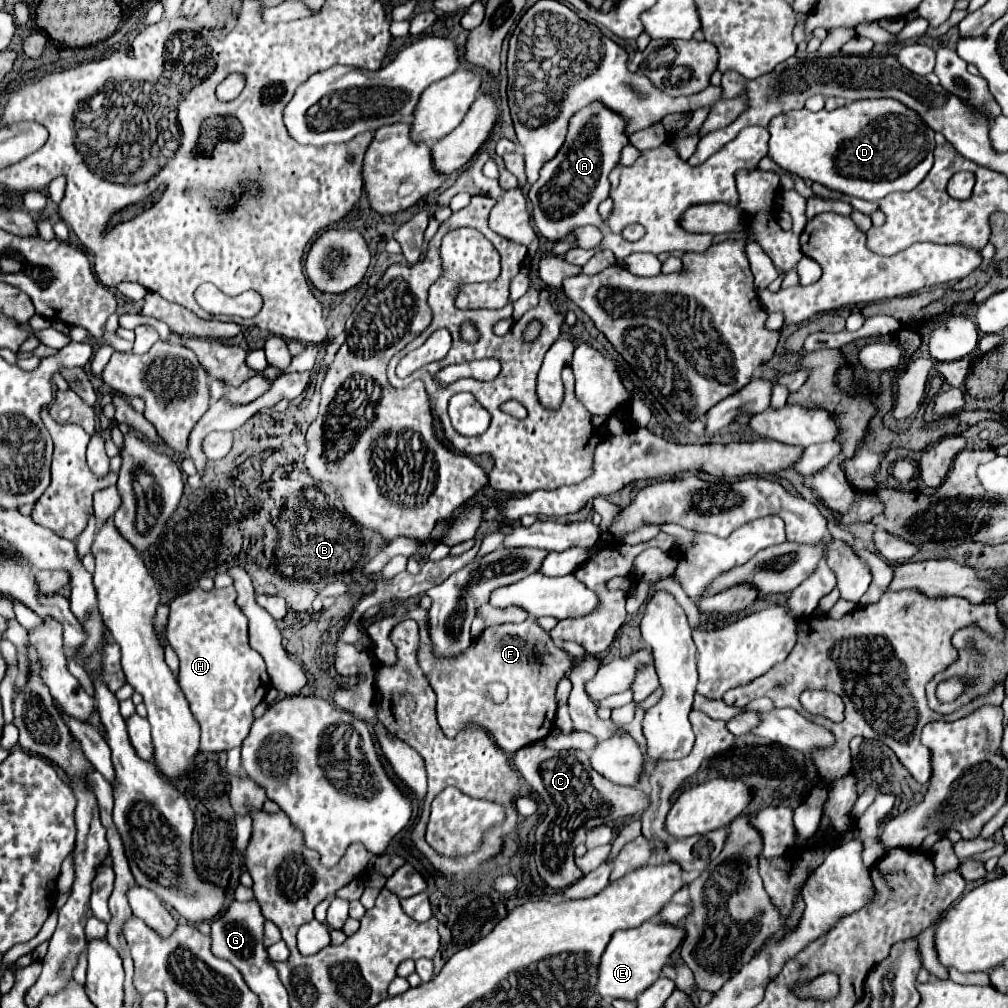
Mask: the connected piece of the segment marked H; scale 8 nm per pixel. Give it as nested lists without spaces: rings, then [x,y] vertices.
[[[198,587],[176,597],[170,603],[170,623],[166,629],[166,637],[170,647],[176,651],[180,659],[178,683],[190,703],[192,715],[196,717],[202,729],[200,751],[220,753],[232,747],[240,747],[254,721],[254,715],[252,715],[254,707],[268,693],[270,677],[266,673],[264,659],[248,643],[248,619],[236,605],[236,591],[232,587],[226,587],[226,589],[214,587],[212,591],[202,591]]]

